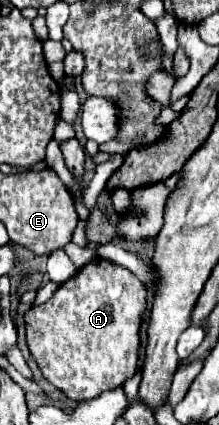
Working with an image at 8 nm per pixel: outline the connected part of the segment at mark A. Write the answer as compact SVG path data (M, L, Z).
M94 258L90 264L86 264L82 270L78 270L68 282L64 282L56 292L54 296L40 304L40 306L32 306L26 314L24 314L24 320L26 320L26 336L28 336L28 346L30 346L30 354L32 358L36 360L42 376L54 386L58 388L62 394L66 394L66 398L74 400L74 402L84 402L84 400L92 400L96 396L100 396L102 392L106 390L114 390L114 388L120 388L124 386L126 380L130 380L134 374L136 374L136 362L138 362L138 348L140 348L140 320L144 316L144 310L146 310L146 288L144 284L126 268L118 266L118 264L112 264L108 260L102 260L102 258Z

